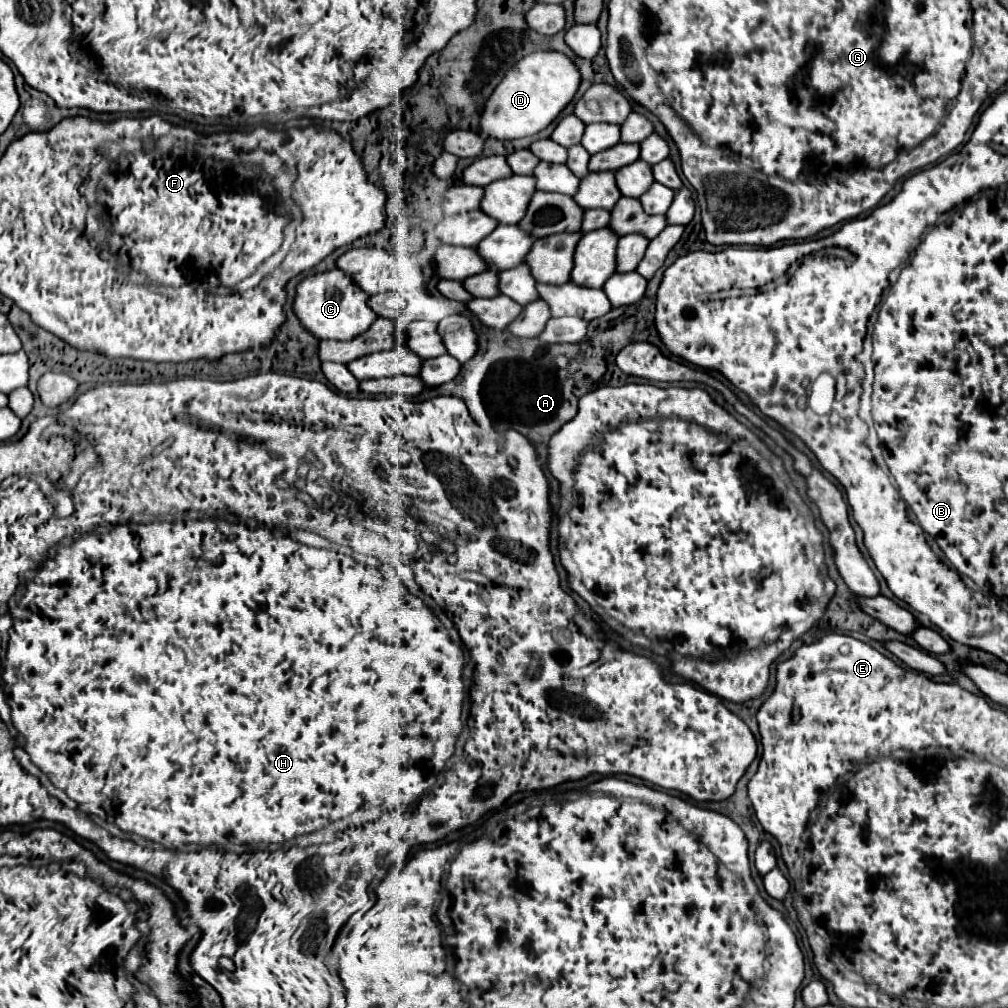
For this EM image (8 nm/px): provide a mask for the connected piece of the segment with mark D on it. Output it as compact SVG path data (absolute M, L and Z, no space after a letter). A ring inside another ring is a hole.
M537 51L517 61L485 103L479 133L483 137L519 139L549 127L571 103L581 83L579 67L561 51Z

